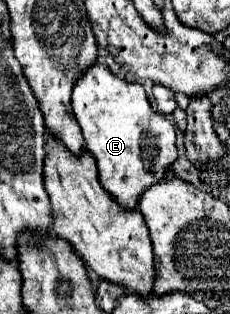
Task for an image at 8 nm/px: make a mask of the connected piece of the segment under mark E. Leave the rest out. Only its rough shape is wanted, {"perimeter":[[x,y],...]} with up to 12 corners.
{"perimeter":[[91,64],[73,112],[127,208],[177,158],[145,88]]}

